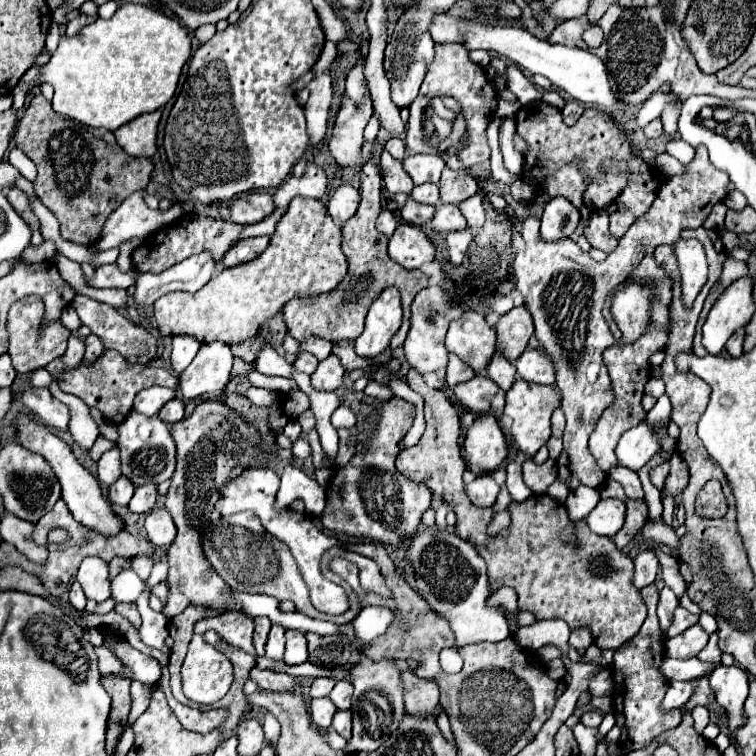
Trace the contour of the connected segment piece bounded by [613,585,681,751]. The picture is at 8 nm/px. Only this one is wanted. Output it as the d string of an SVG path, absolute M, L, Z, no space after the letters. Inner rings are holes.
M649 585L649 587L641 589L641 595L647 605L647 619L645 619L641 631L633 637L633 641L615 651L615 661L613 661L615 691L621 691L621 697L623 697L621 729L627 733L627 743L625 743L627 751L647 747L655 737L659 737L659 733L675 729L681 721L681 711L669 711L669 713L659 711L661 699L669 687L667 679L659 673L659 663L665 653L663 645L661 645L661 637L659 637L659 621L655 615L659 593L657 593L655 585ZM623 691L625 691L625 695L623 695Z

